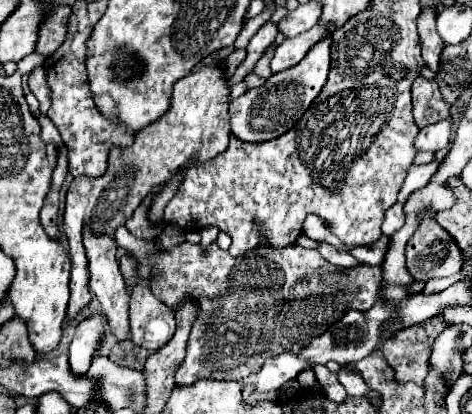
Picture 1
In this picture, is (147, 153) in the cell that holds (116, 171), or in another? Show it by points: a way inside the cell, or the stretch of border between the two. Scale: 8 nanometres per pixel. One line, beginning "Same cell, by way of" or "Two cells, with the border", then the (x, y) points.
Same cell, by way of (131, 157)

